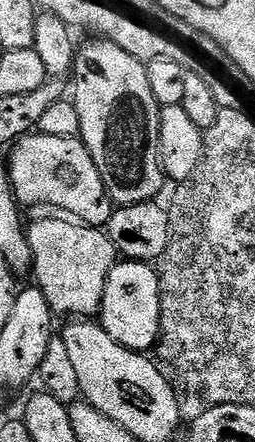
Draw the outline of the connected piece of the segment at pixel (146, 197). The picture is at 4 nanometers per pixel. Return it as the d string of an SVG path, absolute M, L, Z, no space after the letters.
M97 39L94 45L82 44L77 50L77 59L73 63L73 73L77 77L77 94L71 97L74 105L77 106L79 115L79 127L81 132L79 139L87 147L87 151L95 159L95 167L99 167L99 175L103 179L103 187L105 188L106 197L112 199L114 206L138 205L139 203L147 203L148 201L157 201L160 198L161 188L167 185L165 172L161 170L161 156L159 155L159 115L161 114L161 106L158 105L155 95L151 95L151 87L147 83L147 71L145 63L137 58L133 58L123 51L122 47L115 43Z

